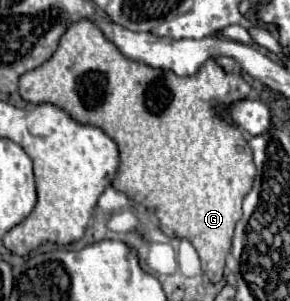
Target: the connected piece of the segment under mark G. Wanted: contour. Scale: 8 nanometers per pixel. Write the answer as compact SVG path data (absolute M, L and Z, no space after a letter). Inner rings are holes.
M82 19L66 29L56 53L44 65L20 77L18 93L28 103L52 103L66 111L74 121L100 127L118 145L120 153L120 167L112 187L128 195L130 201L154 211L160 229L168 237L188 239L200 255L204 275L212 283L222 281L234 225L242 217L242 199L252 189L256 175L252 149L242 137L242 131L214 115L218 105L248 97L250 85L240 75L226 75L214 59L206 61L194 77L186 79L164 69L128 61L92 21Z

